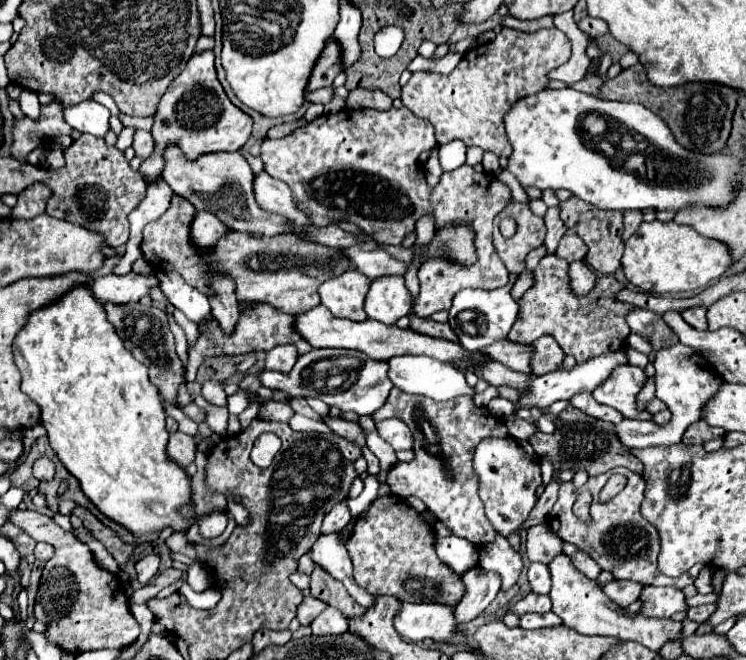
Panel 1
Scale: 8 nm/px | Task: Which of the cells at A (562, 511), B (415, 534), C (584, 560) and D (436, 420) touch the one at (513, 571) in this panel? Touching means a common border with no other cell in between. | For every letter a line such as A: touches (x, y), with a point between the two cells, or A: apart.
A: apart
B: apart
C: apart
D: touches (489, 542)

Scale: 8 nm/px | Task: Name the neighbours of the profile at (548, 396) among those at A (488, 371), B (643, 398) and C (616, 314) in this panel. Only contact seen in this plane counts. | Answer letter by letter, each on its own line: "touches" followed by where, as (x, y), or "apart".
A: touches (525, 386)
B: apart
C: touches (601, 354)

